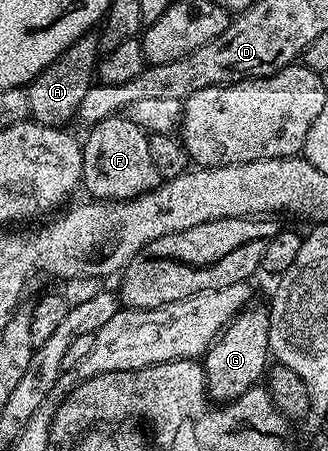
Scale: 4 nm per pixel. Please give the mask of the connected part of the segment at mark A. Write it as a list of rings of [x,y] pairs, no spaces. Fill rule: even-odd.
[[[96,34],[80,35],[43,73],[39,73],[28,84],[29,110],[32,122],[48,127],[64,128],[65,123],[74,122],[77,111],[87,97],[87,89],[94,86],[95,68],[99,62],[99,39]]]

